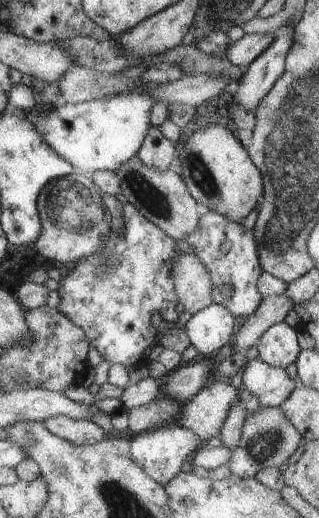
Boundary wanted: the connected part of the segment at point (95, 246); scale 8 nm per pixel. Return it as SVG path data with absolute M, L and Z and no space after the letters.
M76 172L48 181L37 198L41 233L34 241L39 256L65 269L82 257L94 254L111 234L111 218L102 205L100 189L84 173Z

